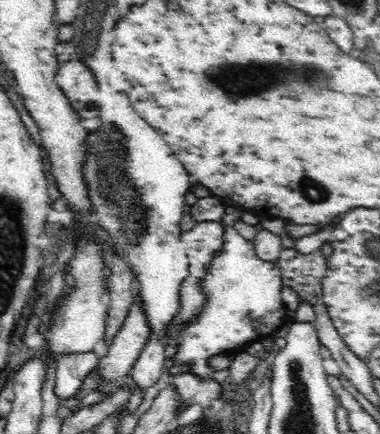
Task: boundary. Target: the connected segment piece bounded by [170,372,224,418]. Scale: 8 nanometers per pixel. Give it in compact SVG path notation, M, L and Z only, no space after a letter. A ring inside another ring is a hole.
M177 372L170 378L170 382L180 395L180 404L178 404L176 414L182 412L187 406L197 403L202 407L202 416L205 418L205 413L212 406L210 401L224 398L221 394L220 382L211 377L200 378L187 372Z

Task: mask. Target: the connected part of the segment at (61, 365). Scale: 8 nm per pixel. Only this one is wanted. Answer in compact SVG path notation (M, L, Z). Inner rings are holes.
M82 351L77 353L64 353L56 360L56 377L54 391L61 402L64 399L76 396L82 379L92 370L98 367L98 355L94 351Z

